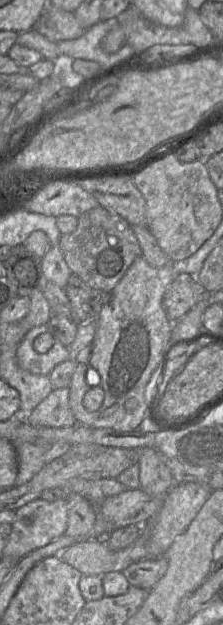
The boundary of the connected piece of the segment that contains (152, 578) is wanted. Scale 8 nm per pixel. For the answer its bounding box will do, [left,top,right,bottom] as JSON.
[122,556,168,590]

